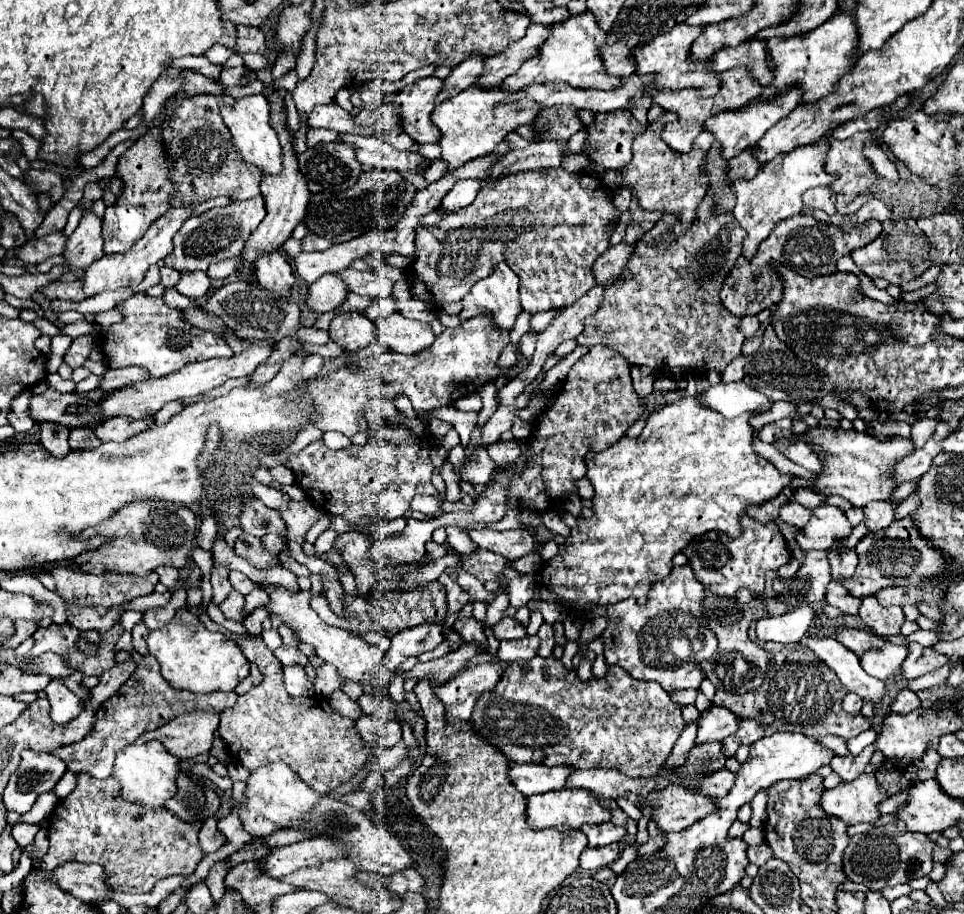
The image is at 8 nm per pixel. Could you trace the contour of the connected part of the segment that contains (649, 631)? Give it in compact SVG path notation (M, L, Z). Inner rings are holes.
M689 564L675 566L671 574L653 584L645 604L637 604L635 598L609 604L609 628L603 632L605 660L607 664L621 666L633 678L655 680L665 692L699 688L707 678L701 668L703 660L711 660L717 654L717 636L709 628L701 614L705 588L695 578Z

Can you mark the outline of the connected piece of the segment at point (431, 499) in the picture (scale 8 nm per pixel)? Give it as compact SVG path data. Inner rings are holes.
M445 494L443 496L415 496L411 500L411 510L421 508L421 514L437 514L443 502L445 502Z

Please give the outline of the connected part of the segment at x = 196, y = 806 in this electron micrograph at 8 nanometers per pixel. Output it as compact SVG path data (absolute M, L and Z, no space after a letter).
M179 766L177 794L169 802L165 802L165 808L189 824L203 820L203 810L205 810L203 786L205 786L203 778L195 778L191 772L181 770Z

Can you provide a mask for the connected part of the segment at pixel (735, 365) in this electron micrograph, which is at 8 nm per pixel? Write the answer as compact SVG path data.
M737 356L725 370L723 370L723 380L733 382L733 380L743 380L743 366L747 364L745 356Z

